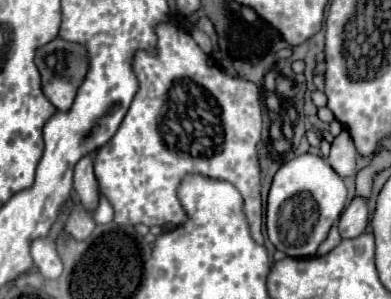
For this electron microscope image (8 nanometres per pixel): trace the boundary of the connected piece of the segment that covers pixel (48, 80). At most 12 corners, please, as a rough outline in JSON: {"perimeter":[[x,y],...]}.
{"perimeter":[[52,39],[34,63],[46,99],[60,111],[74,103],[88,71],[82,45]]}

